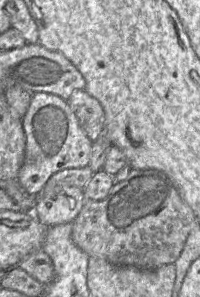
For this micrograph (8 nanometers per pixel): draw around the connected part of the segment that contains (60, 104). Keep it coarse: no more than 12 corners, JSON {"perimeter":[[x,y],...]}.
{"perimeter":[[32,94],[17,181],[39,193],[88,166],[93,141],[67,101]]}

